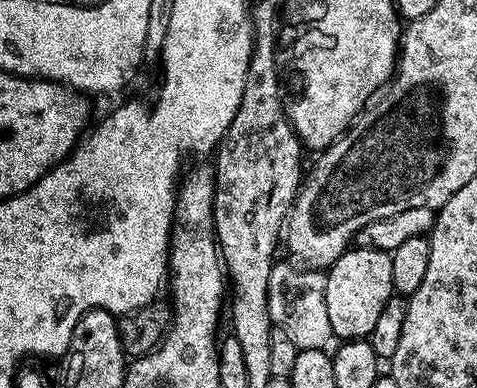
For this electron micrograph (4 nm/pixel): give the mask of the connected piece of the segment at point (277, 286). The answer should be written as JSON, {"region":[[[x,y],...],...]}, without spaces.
{"region":[[[290,260],[287,261],[276,262],[270,273],[267,306],[271,320],[278,328],[286,330],[300,349],[326,348],[329,339],[332,340],[333,337],[325,304],[327,276],[322,270],[300,267]]]}

